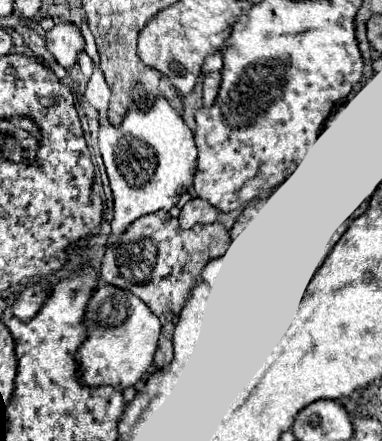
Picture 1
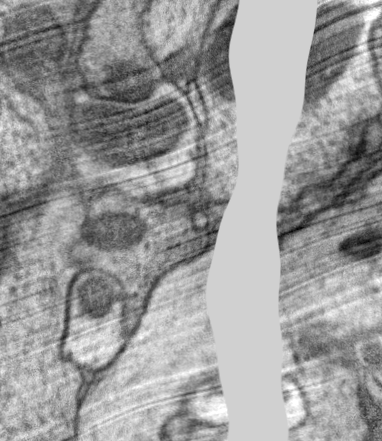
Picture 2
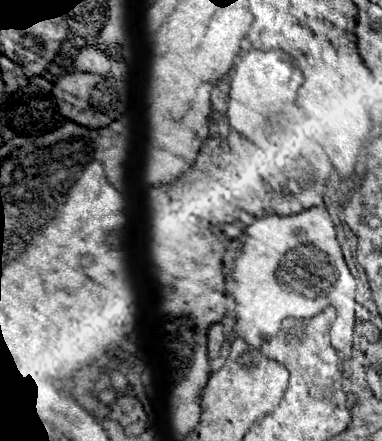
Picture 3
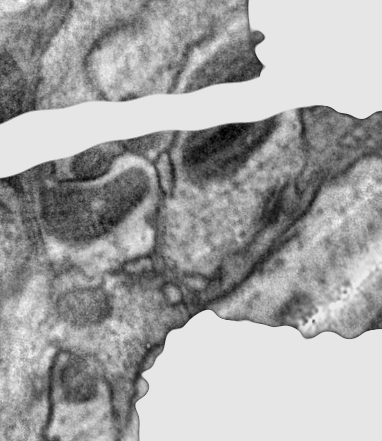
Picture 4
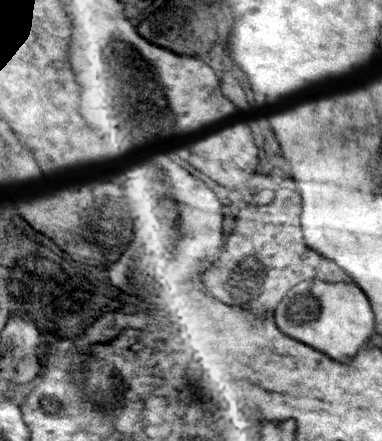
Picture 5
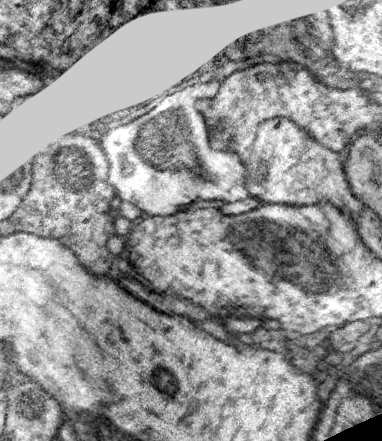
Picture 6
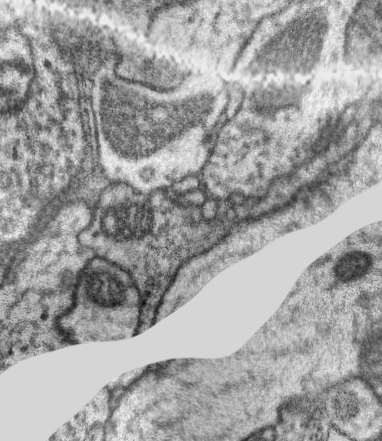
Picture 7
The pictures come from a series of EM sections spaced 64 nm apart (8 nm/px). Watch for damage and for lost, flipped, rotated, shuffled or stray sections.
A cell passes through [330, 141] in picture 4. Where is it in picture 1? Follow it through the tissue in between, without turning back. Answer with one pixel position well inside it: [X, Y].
[379, 34]

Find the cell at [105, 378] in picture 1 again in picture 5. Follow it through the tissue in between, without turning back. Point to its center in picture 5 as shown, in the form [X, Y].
[336, 319]

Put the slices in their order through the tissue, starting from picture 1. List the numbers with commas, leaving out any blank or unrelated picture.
1, 3, 6, 7, 4, 2, 5

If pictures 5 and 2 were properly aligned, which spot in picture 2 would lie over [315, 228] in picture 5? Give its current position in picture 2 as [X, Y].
[173, 280]

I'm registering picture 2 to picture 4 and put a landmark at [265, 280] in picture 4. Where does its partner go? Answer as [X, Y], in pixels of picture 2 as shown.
[343, 212]

